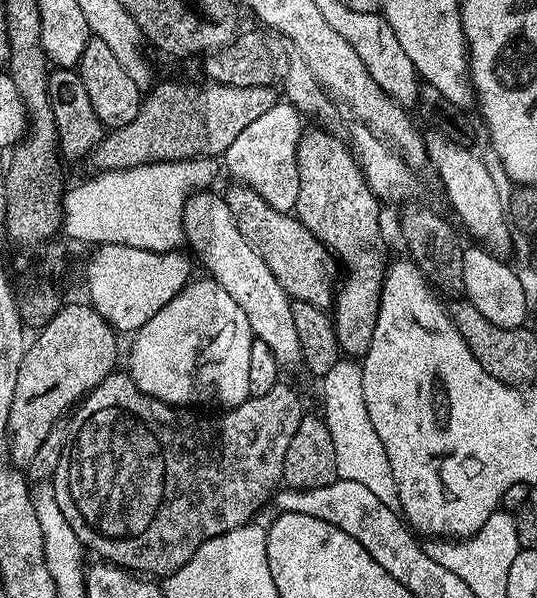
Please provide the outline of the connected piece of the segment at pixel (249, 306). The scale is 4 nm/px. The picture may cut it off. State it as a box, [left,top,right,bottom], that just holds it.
[183,191,303,371]

